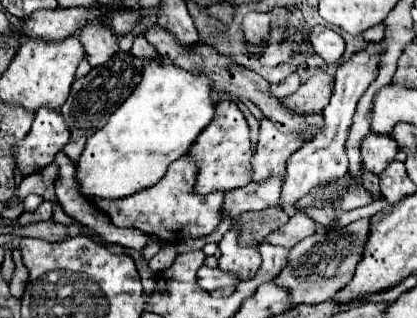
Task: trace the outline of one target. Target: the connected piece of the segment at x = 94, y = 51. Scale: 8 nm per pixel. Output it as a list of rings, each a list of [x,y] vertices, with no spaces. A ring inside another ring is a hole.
[[[86,25],[78,37],[84,45],[86,59],[92,67],[106,63],[118,51],[118,39],[104,25]]]

